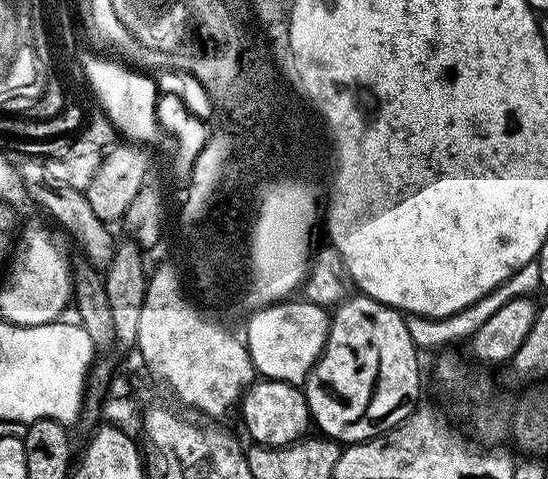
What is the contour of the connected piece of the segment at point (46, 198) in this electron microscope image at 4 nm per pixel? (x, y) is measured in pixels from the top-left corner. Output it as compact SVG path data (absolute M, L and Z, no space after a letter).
M40 159L38 161L20 161L19 171L21 180L25 183L29 200L32 203L37 203L41 208L46 208L63 227L69 230L70 234L81 243L82 248L85 250L85 256L89 259L86 261L97 266L108 265L109 260L113 257L115 239L113 240L112 234L109 233L110 225L99 219L95 214L95 210L91 210L91 202L85 197L85 193L52 180L45 173L44 163Z

